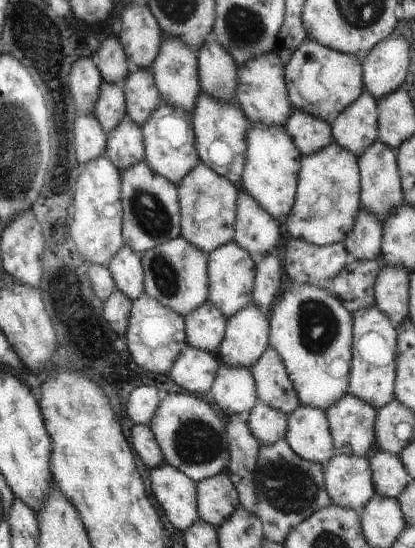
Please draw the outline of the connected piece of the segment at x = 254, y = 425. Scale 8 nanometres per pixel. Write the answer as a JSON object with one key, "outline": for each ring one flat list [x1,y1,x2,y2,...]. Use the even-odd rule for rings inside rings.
{"outline":[[258,399,249,413,247,426,262,446,273,444,285,439,287,417]]}

